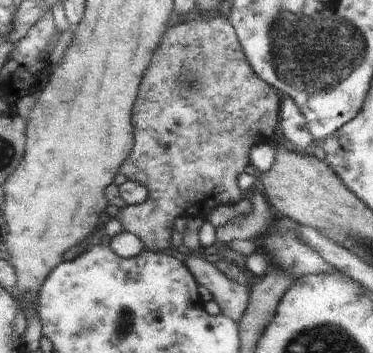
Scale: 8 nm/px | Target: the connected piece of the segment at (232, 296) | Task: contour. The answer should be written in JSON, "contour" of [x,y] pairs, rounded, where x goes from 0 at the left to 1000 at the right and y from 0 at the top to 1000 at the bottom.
{"contour":[[[504,725],[493,745],[528,805],[547,807],[563,824],[592,887],[638,915],[665,864],[673,793],[657,807],[630,802],[595,776],[576,748],[531,728]]]}

